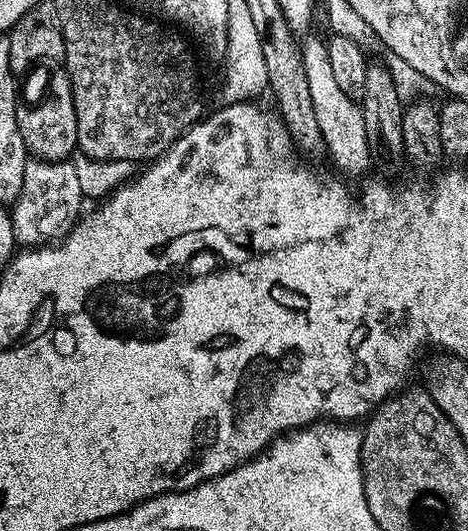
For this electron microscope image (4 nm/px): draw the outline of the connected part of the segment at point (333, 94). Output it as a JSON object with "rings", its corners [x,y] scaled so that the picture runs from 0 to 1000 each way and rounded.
{"rings":[[[662,72],[654,81],[643,81],[641,92],[650,132],[658,143],[660,175],[667,179],[669,202],[675,203],[675,224],[684,234],[703,301],[714,303],[733,320],[729,322],[733,330],[778,326],[791,313],[795,284],[786,271],[786,249],[778,241],[771,198],[748,185],[744,173],[729,169],[726,158],[709,137],[701,90],[690,73]]]}

